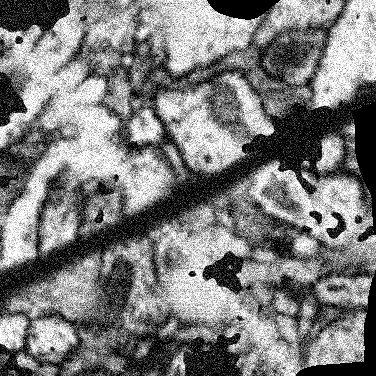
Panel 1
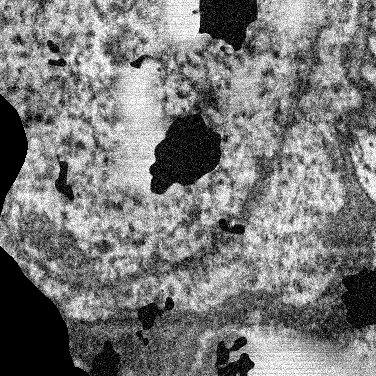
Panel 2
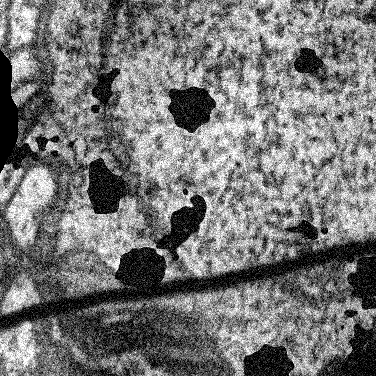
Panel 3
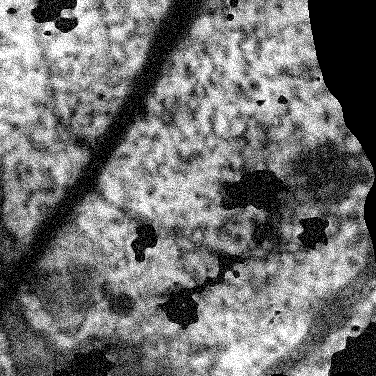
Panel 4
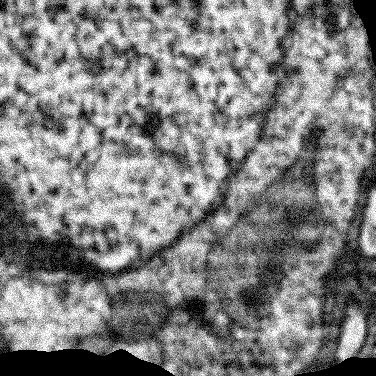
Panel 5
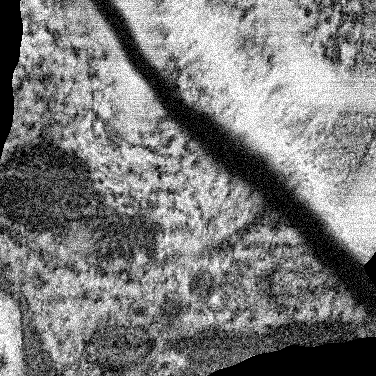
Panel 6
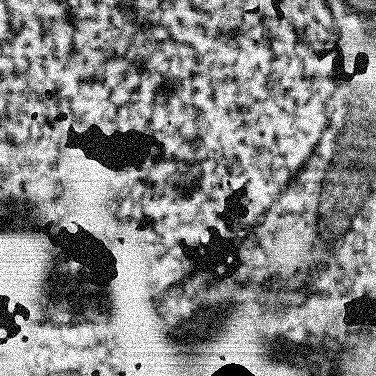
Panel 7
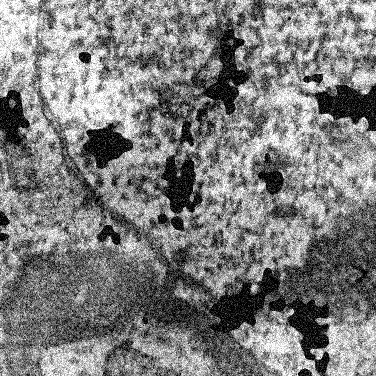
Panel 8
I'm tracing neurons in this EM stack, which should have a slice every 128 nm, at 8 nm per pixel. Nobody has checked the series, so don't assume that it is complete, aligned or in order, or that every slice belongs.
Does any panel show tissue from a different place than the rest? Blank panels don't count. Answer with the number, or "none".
1

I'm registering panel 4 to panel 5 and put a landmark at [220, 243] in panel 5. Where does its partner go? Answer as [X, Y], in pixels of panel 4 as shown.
[88, 244]

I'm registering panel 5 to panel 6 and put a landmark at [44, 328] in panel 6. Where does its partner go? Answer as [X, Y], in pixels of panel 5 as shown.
[2, 341]

